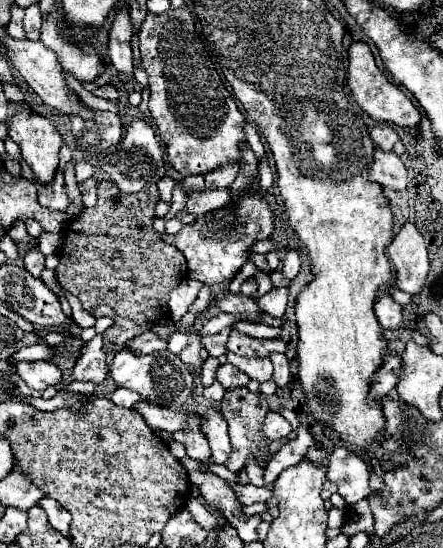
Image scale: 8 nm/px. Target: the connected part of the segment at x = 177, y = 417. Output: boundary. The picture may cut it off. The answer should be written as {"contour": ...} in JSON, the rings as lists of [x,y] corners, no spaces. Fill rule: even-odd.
{"contour":[[[139,400],[133,410],[137,414],[143,416],[143,420],[147,422],[149,428],[153,430],[167,430],[167,432],[177,432],[183,428],[187,414],[185,412],[177,412],[177,410],[169,410],[169,408],[161,408],[161,406],[153,406],[145,400]]]}

